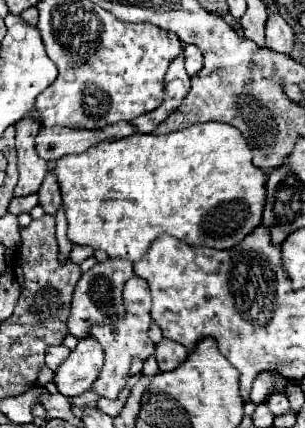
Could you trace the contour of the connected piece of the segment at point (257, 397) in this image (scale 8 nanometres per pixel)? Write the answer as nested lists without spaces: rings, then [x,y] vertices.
[[[265,371],[265,373],[257,375],[257,379],[253,381],[253,389],[251,389],[251,401],[253,401],[255,405],[263,403],[265,395],[271,391],[275,379],[277,379],[277,377],[275,377],[273,371]]]

